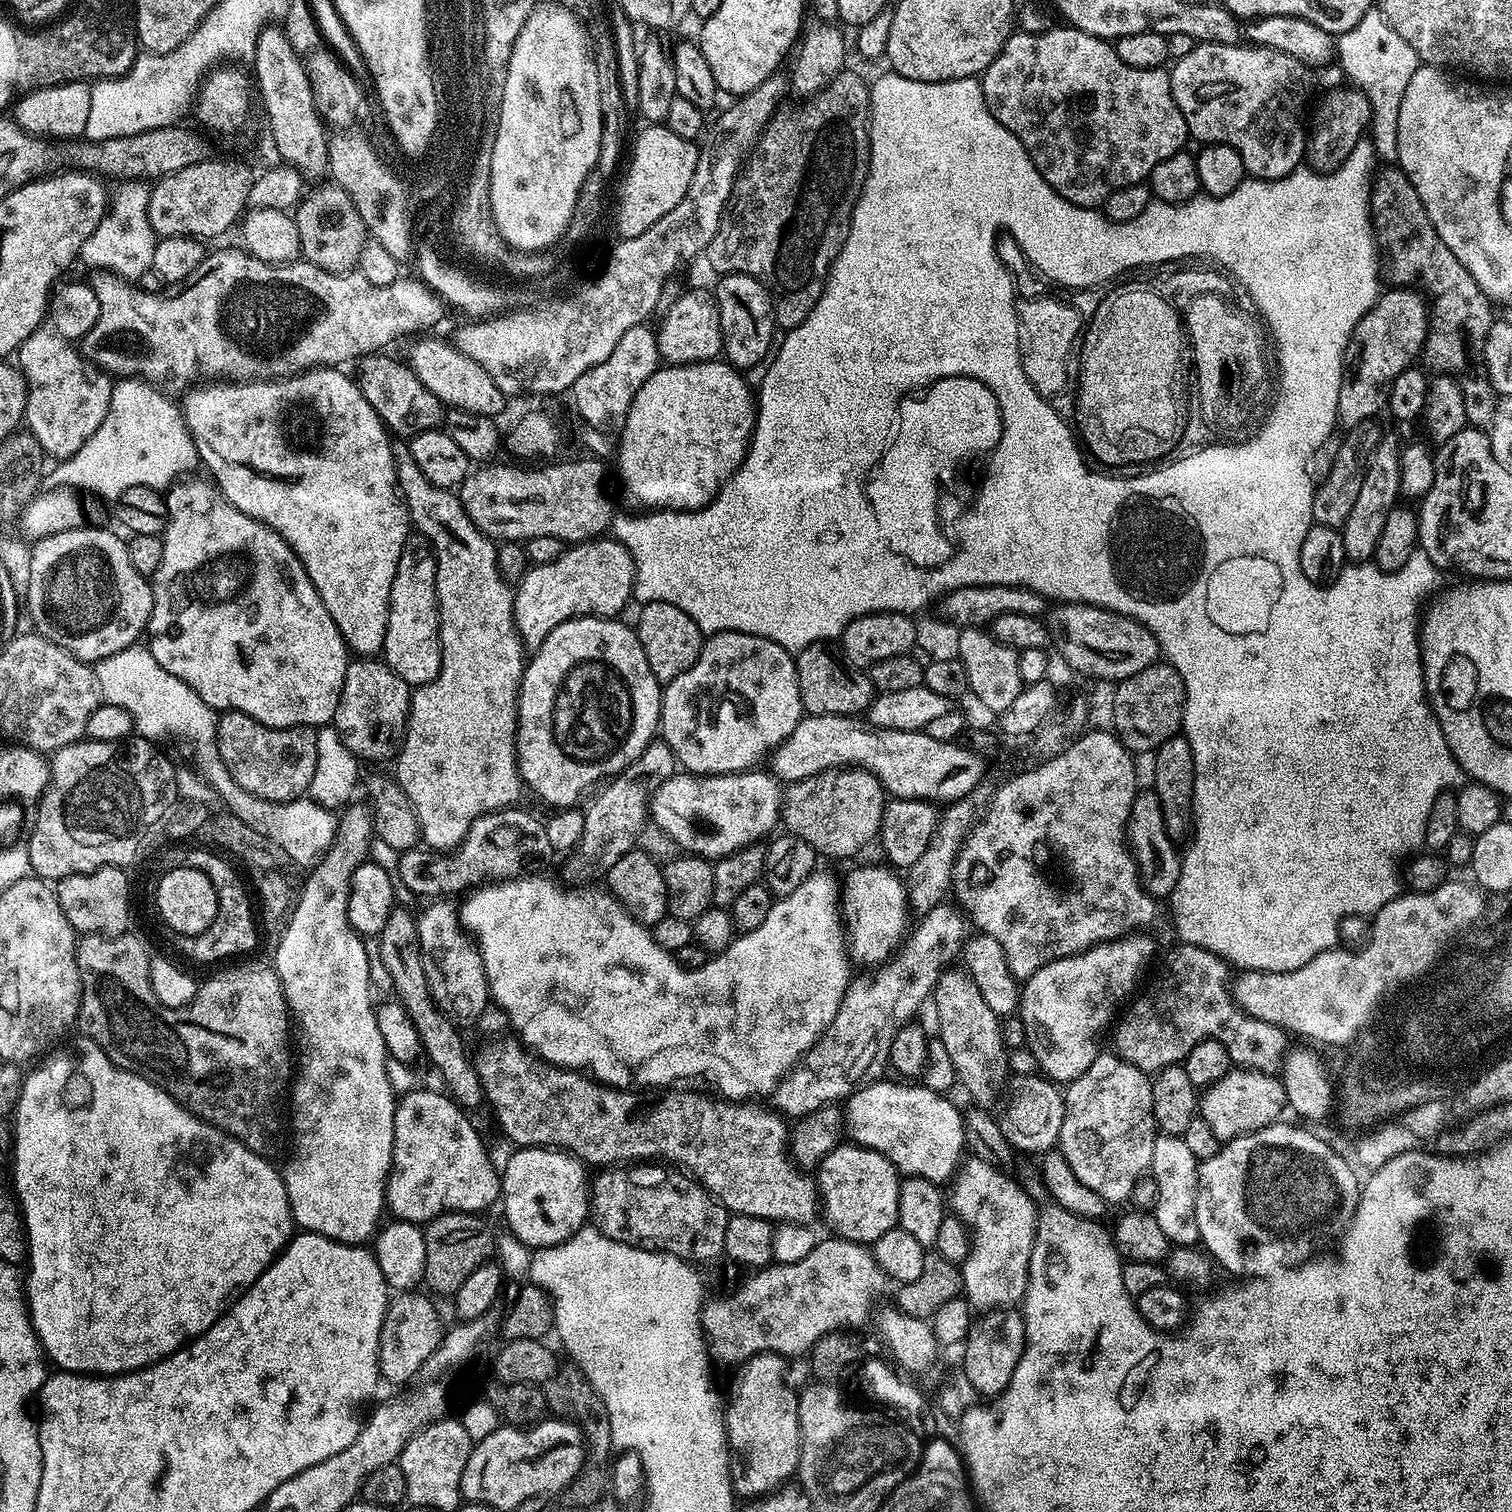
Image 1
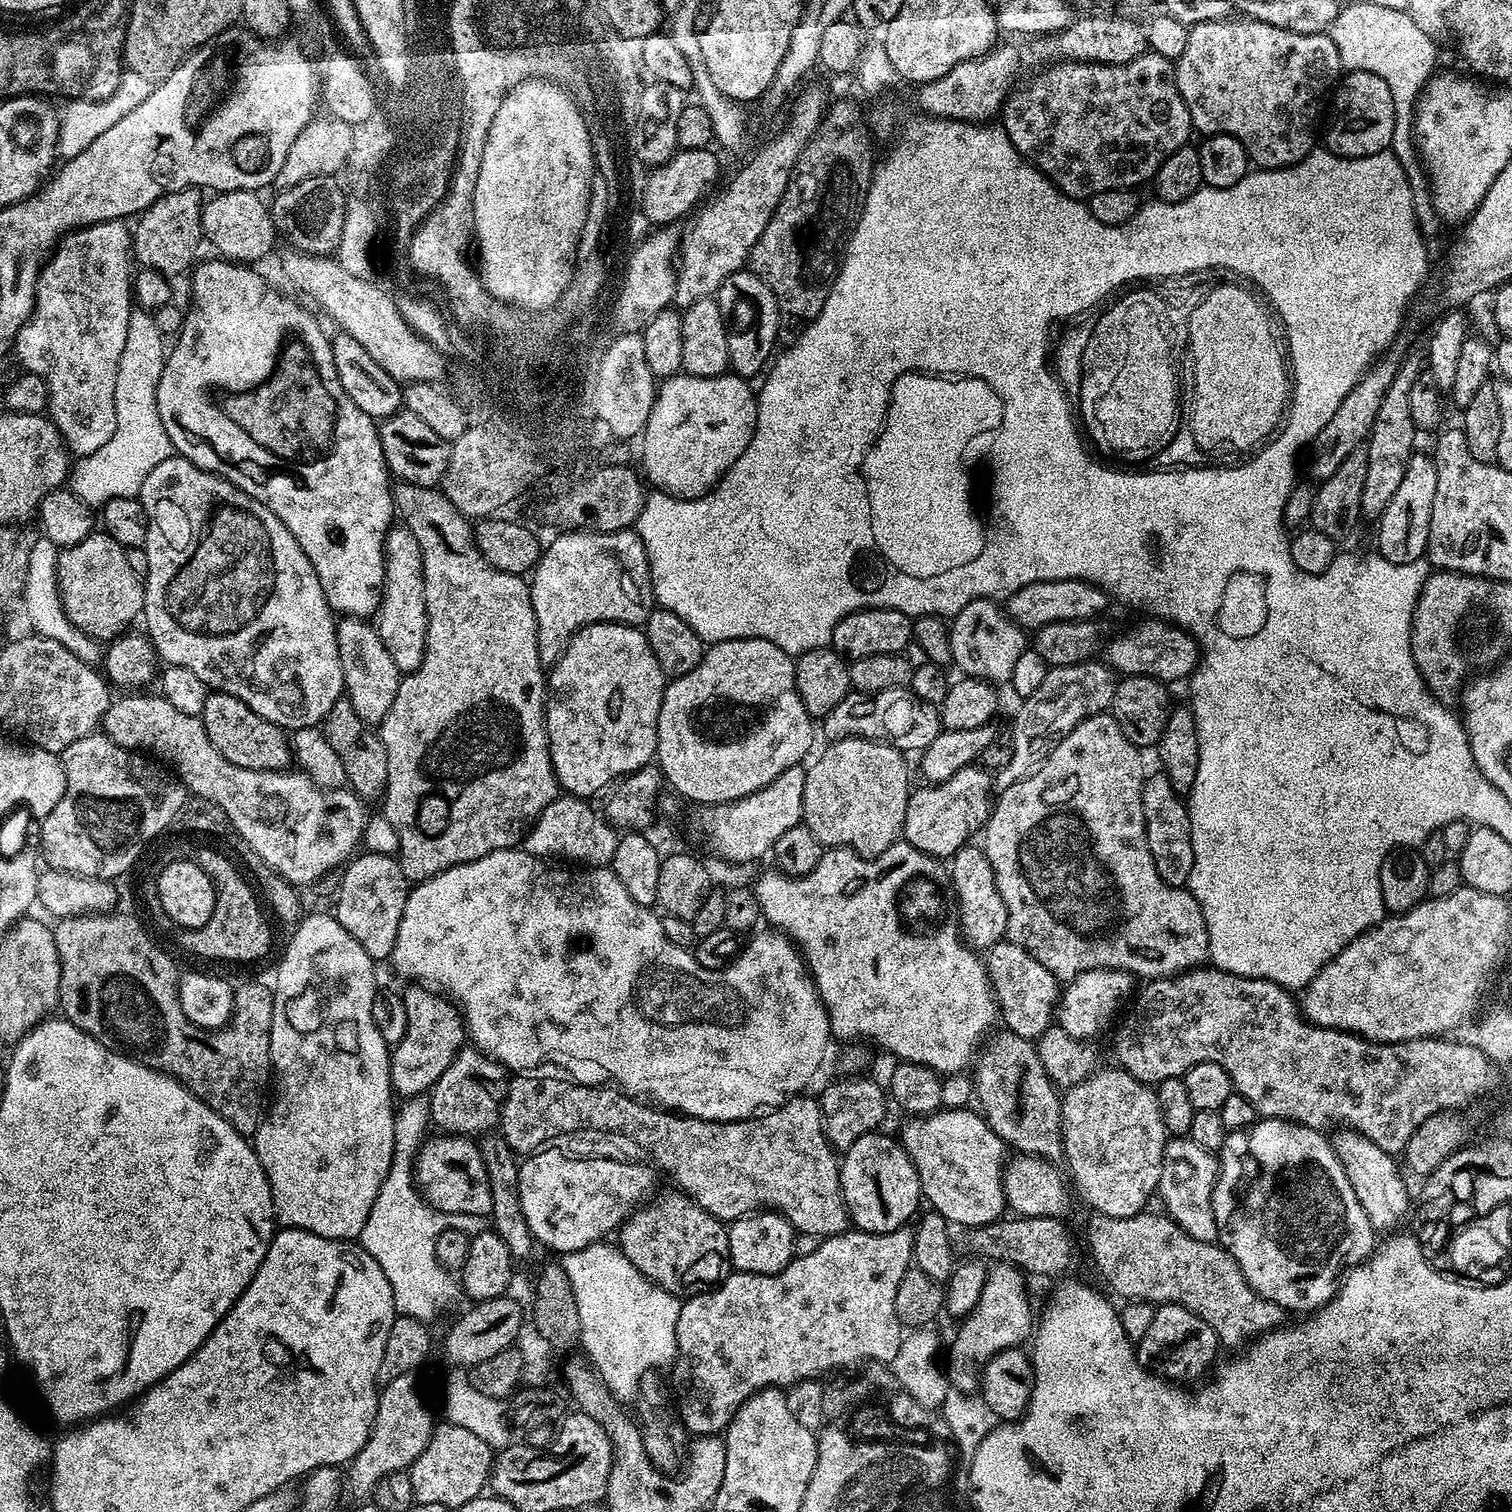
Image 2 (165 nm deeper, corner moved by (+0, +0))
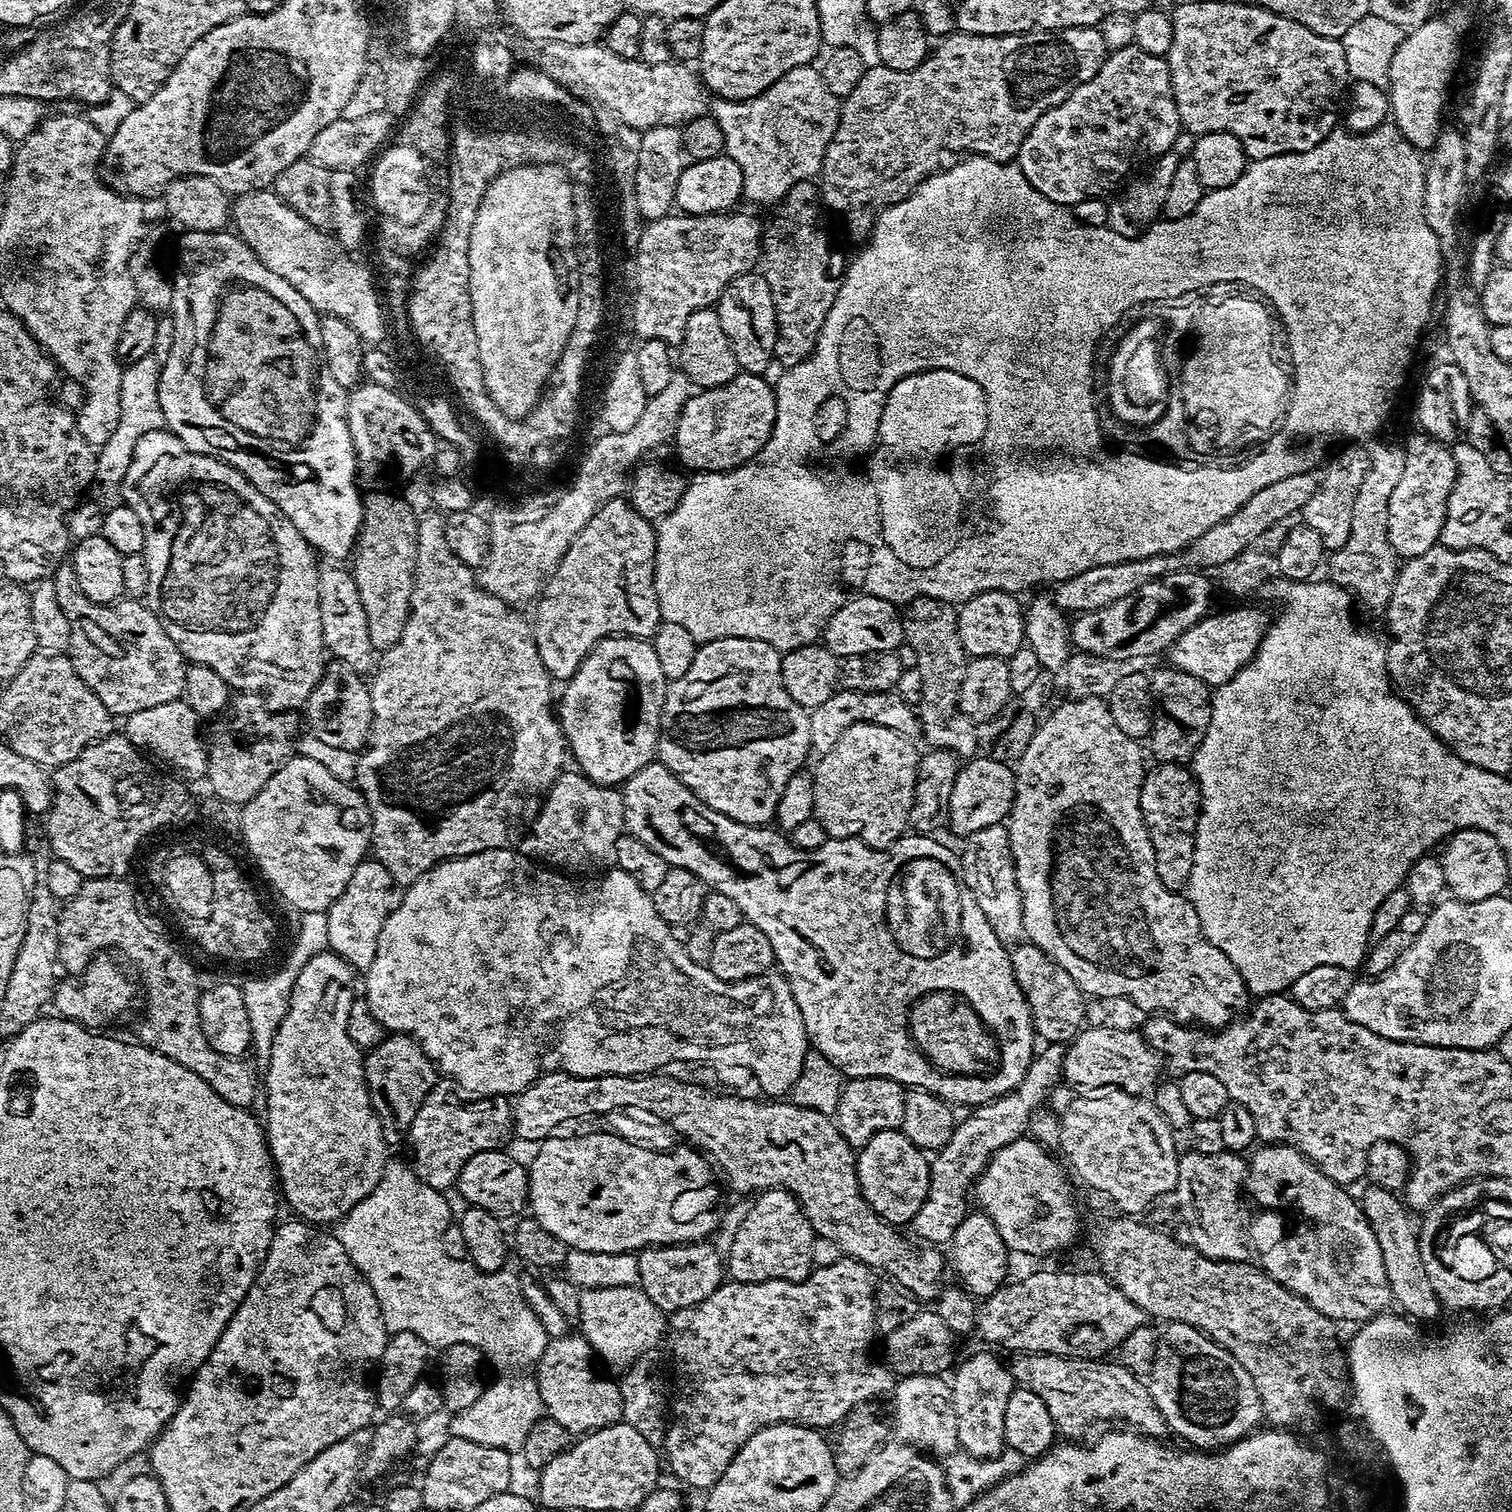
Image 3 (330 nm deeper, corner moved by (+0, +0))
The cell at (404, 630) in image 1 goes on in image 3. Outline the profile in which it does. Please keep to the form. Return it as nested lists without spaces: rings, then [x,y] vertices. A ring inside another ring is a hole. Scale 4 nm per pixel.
[[[372,492],[369,496],[367,493],[363,501],[364,521],[360,523],[350,571],[356,579],[358,594],[362,594],[362,606],[366,606],[370,642],[377,650],[383,650],[402,638],[402,630],[412,609],[410,598],[416,577],[418,516],[412,513],[411,506],[402,497],[391,496],[388,492]]]

